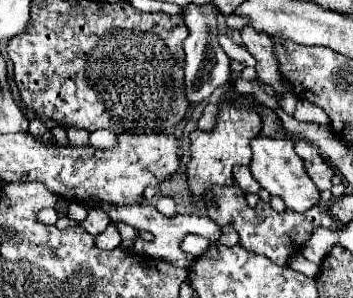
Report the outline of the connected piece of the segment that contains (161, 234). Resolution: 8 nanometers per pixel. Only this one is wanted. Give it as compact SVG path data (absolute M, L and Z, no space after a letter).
M142 203L142 205L98 205L100 209L104 209L108 213L108 217L112 221L124 221L128 223L130 227L136 227L136 229L146 229L154 235L154 241L152 243L146 243L146 241L134 241L134 251L136 253L142 253L142 255L150 255L150 257L156 257L156 259L164 259L164 261L170 261L177 267L190 269L195 257L188 253L183 253L180 247L180 241L188 235L188 233L196 233L196 235L202 235L210 241L218 241L222 231L220 227L206 215L174 215L174 217L166 217L162 215L160 211L156 211L154 205L150 203Z

